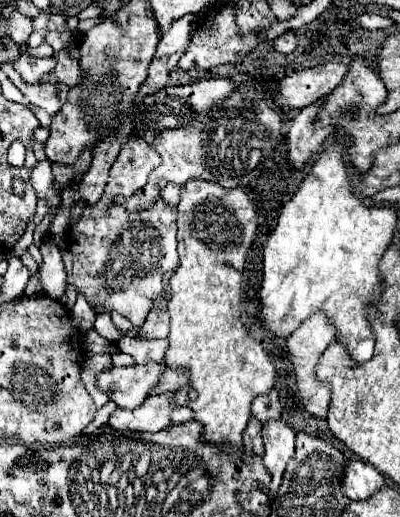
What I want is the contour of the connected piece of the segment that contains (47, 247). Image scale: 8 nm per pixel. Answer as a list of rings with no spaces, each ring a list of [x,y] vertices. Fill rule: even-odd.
[[[47,237],[43,241],[41,255],[43,255],[43,263],[41,263],[41,269],[39,269],[39,279],[41,279],[43,291],[51,299],[59,299],[65,293],[67,281],[65,281],[65,267],[63,267],[63,261],[61,261],[59,247],[55,245],[55,241],[51,237]]]

